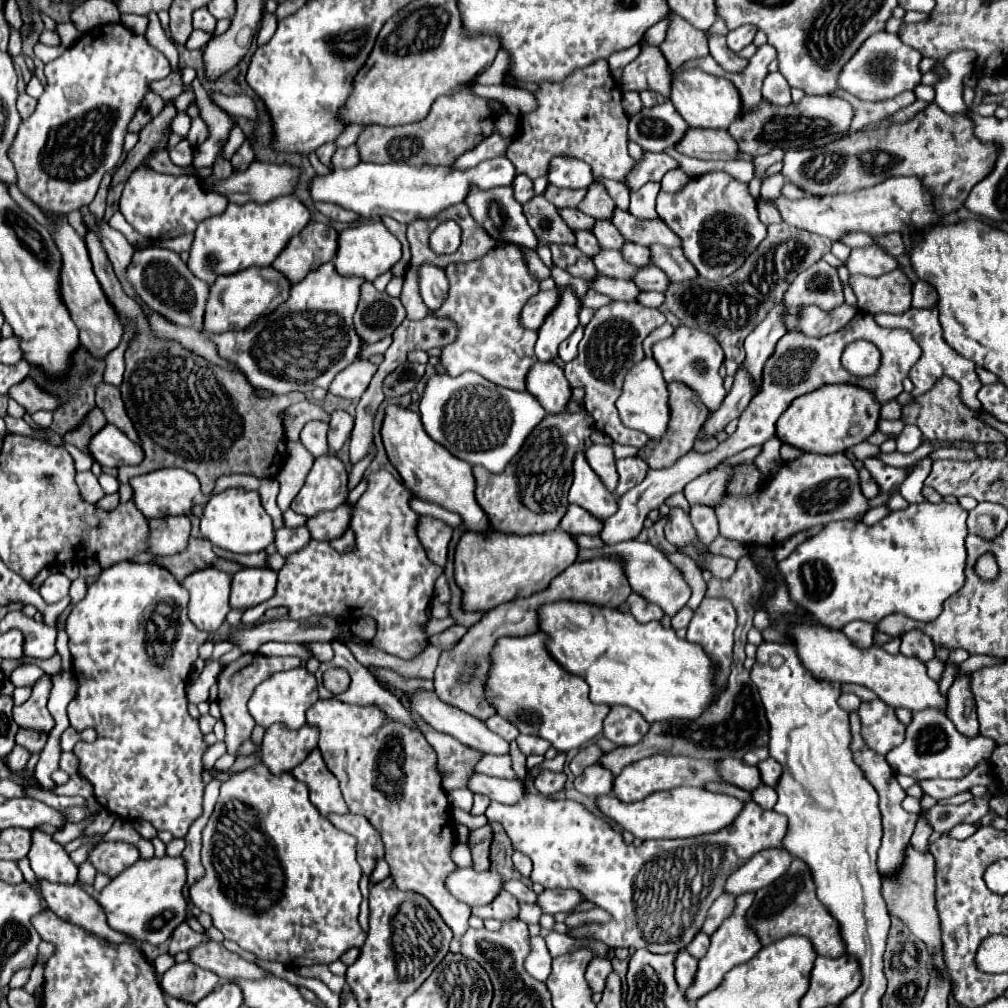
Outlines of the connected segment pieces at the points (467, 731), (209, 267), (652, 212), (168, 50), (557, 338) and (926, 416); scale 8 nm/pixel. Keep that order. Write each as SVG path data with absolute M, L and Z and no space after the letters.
M412 693L412 703L414 703L414 711L420 713L436 731L442 731L446 735L452 735L454 739L458 739L462 745L474 749L474 751L480 751L480 753L492 753L492 755L508 755L510 753L510 747L504 739L500 739L496 733L488 731L486 723L448 705L448 703L442 703L434 693Z
M280 197L272 203L230 203L224 213L208 217L198 223L196 237L190 249L188 269L202 281L212 283L214 273L236 273L248 267L268 267L278 253L286 247L286 243L298 235L310 223L310 211L306 205L294 197Z
M646 183L638 191L630 193L630 213L634 217L656 217L656 198L660 192L660 183Z
M156 13L148 15L148 29L146 29L144 37L146 37L146 41L148 41L152 47L160 49L160 51L170 59L172 69L178 69L178 49L176 49L176 45L166 37L166 33L164 33L164 29L162 29Z
M558 287L558 303L538 329L536 357L550 361L558 355L558 345L578 327L580 299L572 287Z
M942 379L928 395L920 395L920 399L914 399L912 405L902 409L902 421L904 423L914 423L918 429L924 433L926 439L964 439L964 441L980 441L980 443L990 443L990 441L1004 441L1004 435L986 423L982 423L978 413L970 411L964 407L958 399L958 387L952 383L952 379Z

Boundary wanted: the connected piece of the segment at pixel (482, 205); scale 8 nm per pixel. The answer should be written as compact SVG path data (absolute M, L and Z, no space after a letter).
M496 187L496 191L472 191L466 205L470 207L472 217L498 241L536 249L538 239L522 213L522 205L516 203L512 187Z

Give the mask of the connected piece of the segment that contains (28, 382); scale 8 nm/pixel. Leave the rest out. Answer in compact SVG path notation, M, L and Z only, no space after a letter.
M30 377L14 385L10 389L10 397L16 399L28 413L36 413L38 409L58 409L62 405L62 399L58 395L40 389L40 385L36 385Z

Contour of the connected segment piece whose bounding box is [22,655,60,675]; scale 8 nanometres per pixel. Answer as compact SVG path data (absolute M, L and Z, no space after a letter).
M58 655L46 659L46 661L44 661L44 659L38 661L38 659L23 656L22 663L34 663L34 665L38 665L42 671L46 671L46 673L50 673L50 675L56 675L56 673L60 671L60 657L58 657Z

